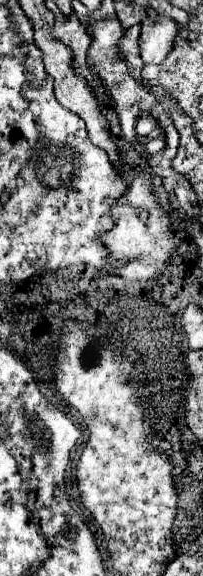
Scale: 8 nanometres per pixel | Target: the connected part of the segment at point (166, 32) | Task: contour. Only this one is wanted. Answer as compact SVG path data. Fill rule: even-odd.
M159 16L157 22L145 20L139 38L141 60L145 64L161 64L173 50L175 36L177 36L177 24L171 18Z

